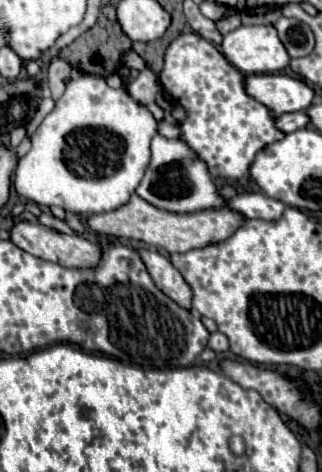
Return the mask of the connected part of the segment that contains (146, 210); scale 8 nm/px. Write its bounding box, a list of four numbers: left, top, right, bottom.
[87,195,243,253]

